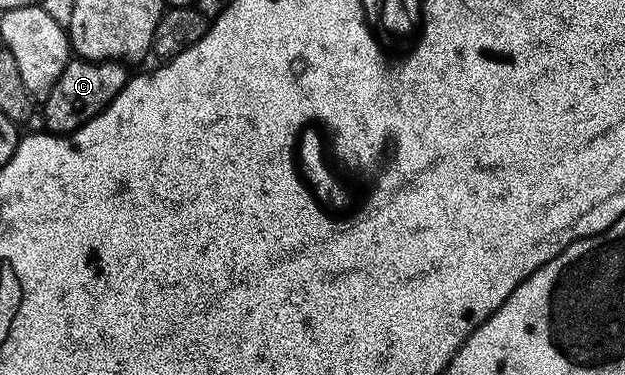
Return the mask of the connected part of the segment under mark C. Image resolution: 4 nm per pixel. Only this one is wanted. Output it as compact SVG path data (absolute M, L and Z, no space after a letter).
M72 59L60 71L60 79L52 83L52 91L41 102L42 121L47 130L59 135L75 133L82 125L87 125L96 114L120 95L128 80L127 66L120 61L84 61Z

